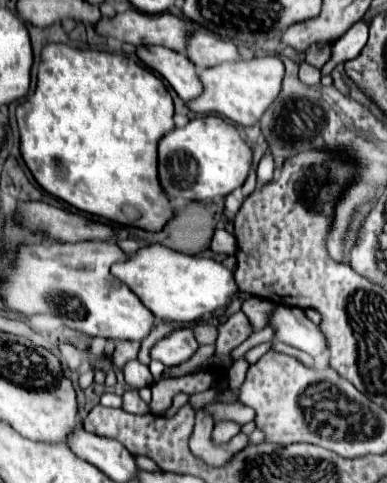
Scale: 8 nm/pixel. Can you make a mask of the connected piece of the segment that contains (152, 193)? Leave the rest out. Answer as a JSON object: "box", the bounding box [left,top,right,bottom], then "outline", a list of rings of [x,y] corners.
{"box":[18,43,174,233],"outline":[[[50,43],[42,49],[42,61],[38,67],[38,85],[32,97],[28,97],[26,103],[22,103],[22,113],[18,115],[18,127],[20,127],[20,151],[22,157],[30,169],[30,173],[34,175],[34,179],[38,181],[38,185],[48,191],[54,197],[60,197],[62,201],[66,201],[68,205],[80,209],[80,211],[88,211],[94,213],[98,217],[104,217],[108,221],[120,223],[120,225],[134,225],[140,227],[144,231],[152,231],[158,233],[164,229],[164,223],[168,223],[168,219],[172,219],[172,207],[168,197],[164,195],[164,189],[160,187],[158,175],[156,175],[156,143],[166,135],[166,131],[174,129],[174,105],[172,105],[172,97],[166,91],[164,83],[150,71],[150,69],[142,69],[138,63],[130,61],[124,55],[114,55],[114,53],[104,53],[104,51],[94,51],[94,49],[72,49],[68,45],[62,43]]]}

